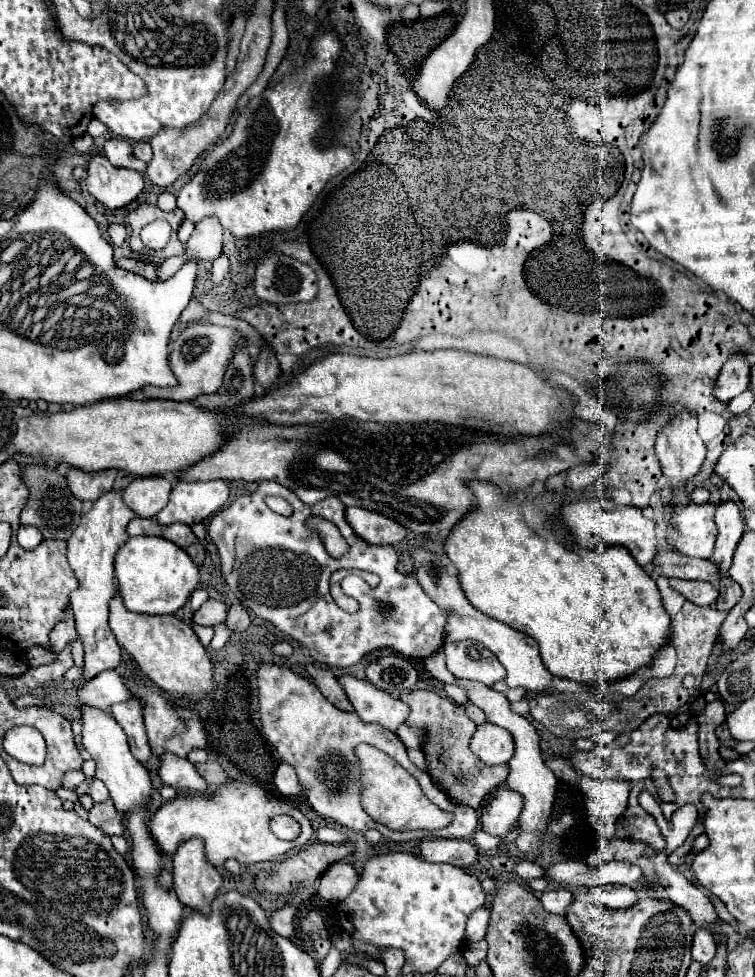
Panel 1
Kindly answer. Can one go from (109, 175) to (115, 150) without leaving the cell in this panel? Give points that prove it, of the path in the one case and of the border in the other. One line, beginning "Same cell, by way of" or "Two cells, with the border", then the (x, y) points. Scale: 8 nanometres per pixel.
Two cells, with the border (102, 153), (112, 163), (112, 166), (116, 166), (116, 168), (127, 168), (130, 170), (135, 170), (136, 172), (141, 172), (143, 174)

